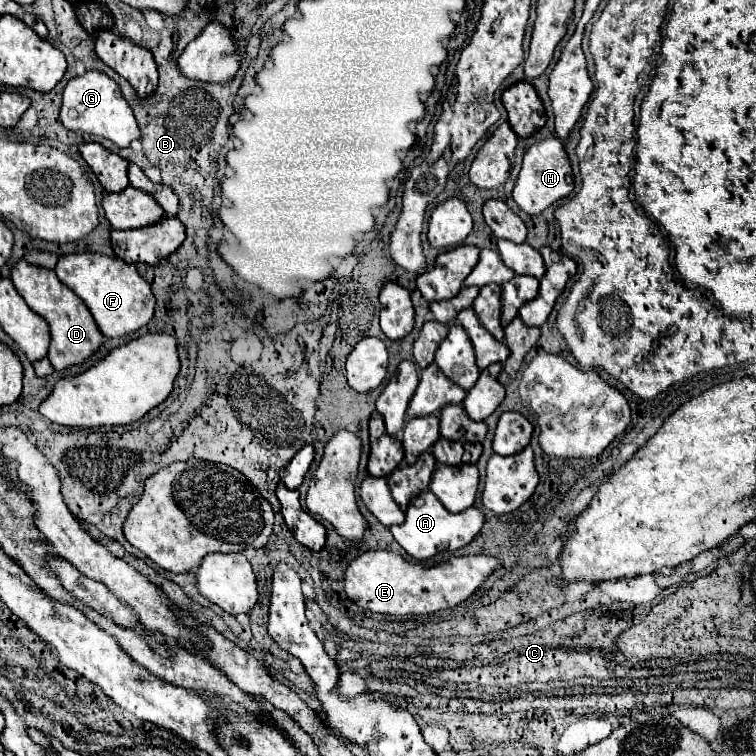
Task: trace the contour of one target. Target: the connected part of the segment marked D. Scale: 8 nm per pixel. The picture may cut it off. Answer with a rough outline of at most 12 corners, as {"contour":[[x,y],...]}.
{"contour":[[19,259],[15,289],[49,323],[57,371],[83,363],[103,335],[53,269]]}

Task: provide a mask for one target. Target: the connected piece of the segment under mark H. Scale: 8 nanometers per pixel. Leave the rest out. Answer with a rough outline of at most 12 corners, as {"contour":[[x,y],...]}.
{"contour":[[561,139],[531,145],[515,203],[539,215],[573,191]]}

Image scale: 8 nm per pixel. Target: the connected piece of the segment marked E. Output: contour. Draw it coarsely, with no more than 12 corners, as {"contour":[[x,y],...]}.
{"contour":[[367,551],[345,593],[381,615],[421,615],[465,601],[499,565],[453,557],[435,567]]}

